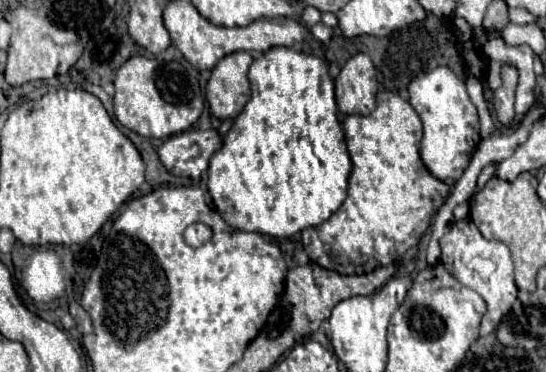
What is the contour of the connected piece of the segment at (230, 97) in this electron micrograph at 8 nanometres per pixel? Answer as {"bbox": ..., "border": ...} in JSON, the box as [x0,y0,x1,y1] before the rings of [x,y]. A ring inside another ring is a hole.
{"bbox":[205,52,253,118],"border":[[[233,52],[211,70],[205,96],[211,112],[219,118],[235,118],[251,98],[247,72],[253,58],[249,52]]]}

